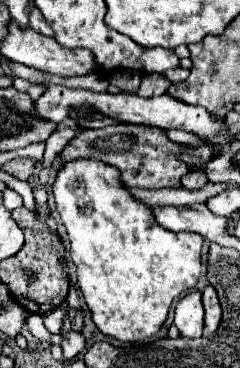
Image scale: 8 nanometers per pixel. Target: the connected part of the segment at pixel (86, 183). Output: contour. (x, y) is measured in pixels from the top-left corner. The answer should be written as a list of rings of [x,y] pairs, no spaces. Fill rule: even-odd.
[[[96,159],[62,163],[52,185],[52,193],[56,199],[56,211],[70,239],[70,255],[78,269],[78,285],[96,327],[104,335],[120,341],[138,341],[154,335],[166,321],[172,301],[196,287],[202,271],[204,239],[198,233],[174,233],[164,229],[156,221],[152,207],[138,201],[130,189],[124,187],[120,171]]]

